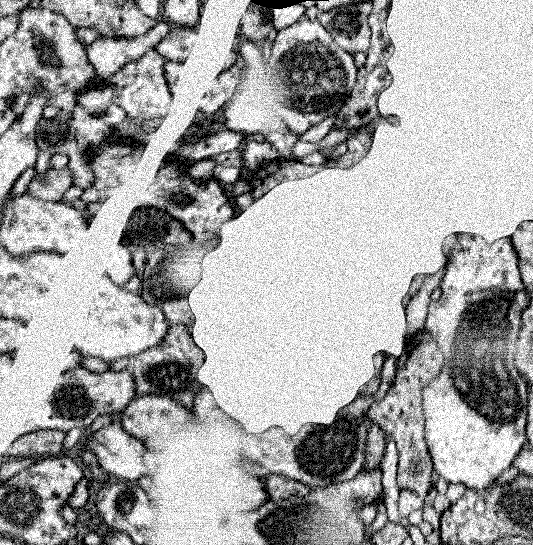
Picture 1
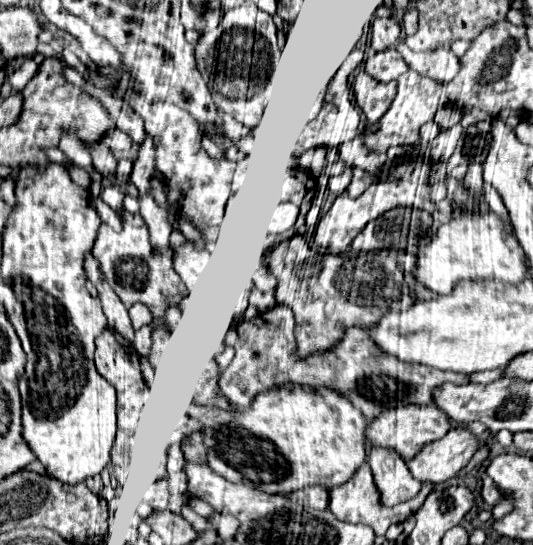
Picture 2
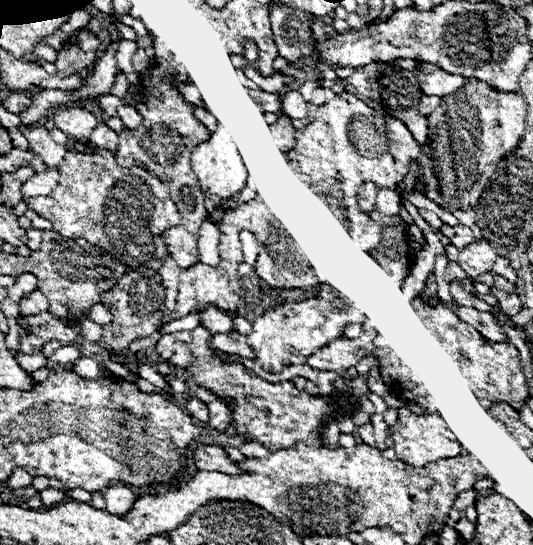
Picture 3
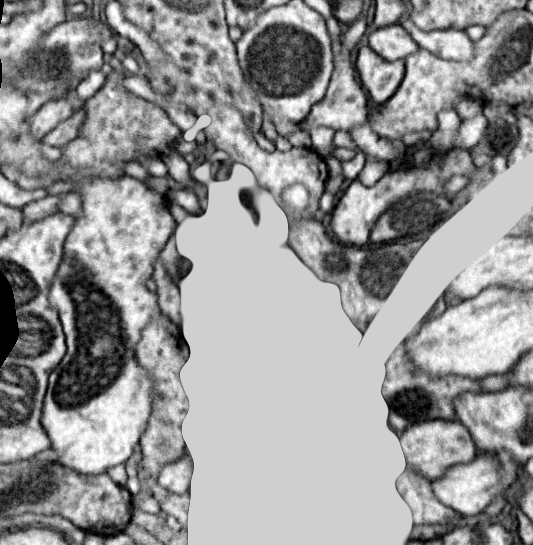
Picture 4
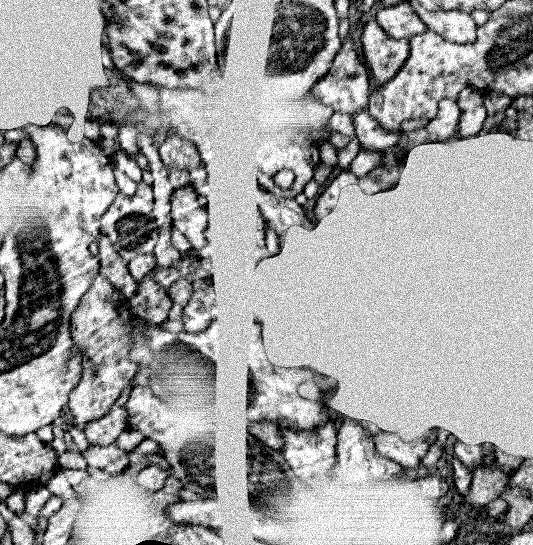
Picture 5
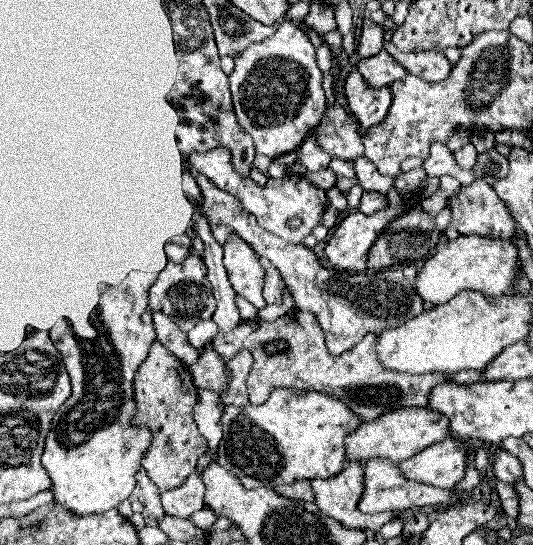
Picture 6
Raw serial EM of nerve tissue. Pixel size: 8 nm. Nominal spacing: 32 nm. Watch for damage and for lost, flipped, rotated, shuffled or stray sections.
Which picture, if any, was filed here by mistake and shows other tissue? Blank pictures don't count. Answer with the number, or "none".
3

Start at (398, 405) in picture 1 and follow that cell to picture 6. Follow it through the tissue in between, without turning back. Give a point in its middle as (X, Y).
(163, 394)

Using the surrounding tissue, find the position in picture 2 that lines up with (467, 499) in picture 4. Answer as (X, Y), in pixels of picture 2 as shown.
(436, 469)

